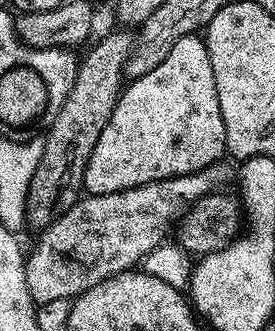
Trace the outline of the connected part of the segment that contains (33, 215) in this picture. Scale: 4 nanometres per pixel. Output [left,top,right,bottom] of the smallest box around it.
[24,31,133,231]

